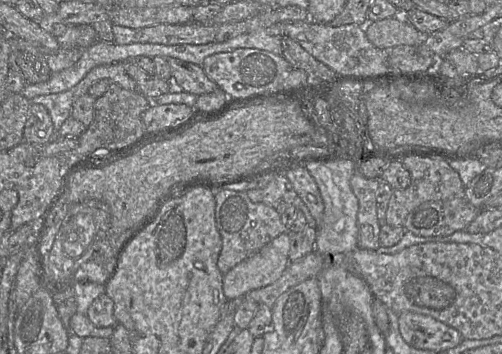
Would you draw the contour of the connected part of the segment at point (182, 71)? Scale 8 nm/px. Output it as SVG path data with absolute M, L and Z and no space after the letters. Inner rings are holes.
M165 58L171 68L174 85L180 86L185 92L199 96L211 93L218 88L201 66L177 58Z

